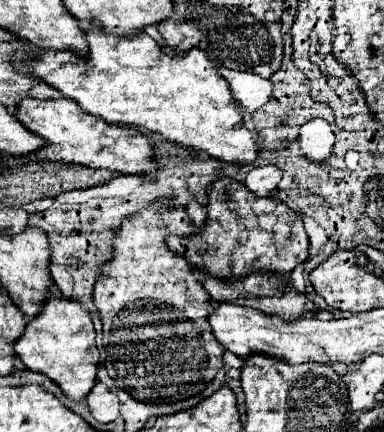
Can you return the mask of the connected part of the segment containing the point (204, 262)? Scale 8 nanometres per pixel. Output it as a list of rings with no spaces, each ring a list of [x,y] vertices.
[[[222,177],[210,187],[206,209],[208,221],[204,231],[192,237],[170,235],[166,241],[170,251],[184,257],[192,269],[210,271],[218,279],[242,279],[242,275],[254,271],[268,271],[276,273],[284,286],[290,281],[292,269],[310,257],[302,219],[286,203],[256,197],[246,185]]]

